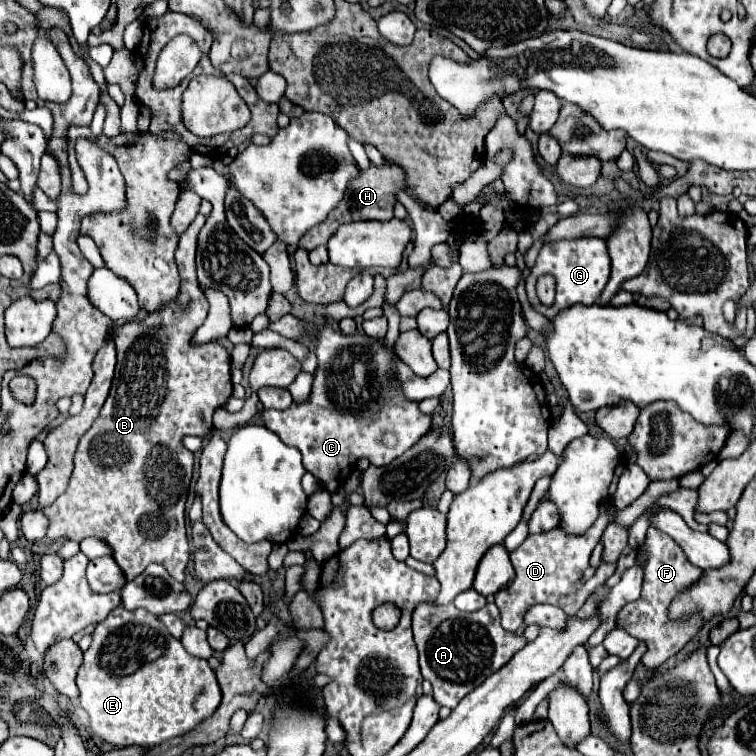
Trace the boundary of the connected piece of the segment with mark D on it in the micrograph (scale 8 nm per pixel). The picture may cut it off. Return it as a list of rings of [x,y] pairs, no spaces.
[[[601,511],[597,521],[587,529],[587,533],[567,535],[563,529],[535,533],[529,535],[515,551],[511,551],[515,579],[495,595],[495,605],[501,611],[503,629],[517,633],[519,627],[523,627],[523,619],[529,607],[537,603],[549,603],[561,607],[567,615],[573,617],[583,607],[583,603],[597,591],[596,586],[598,588],[602,586],[616,570],[616,563],[601,563],[595,574],[582,587],[575,587],[575,583],[583,577],[583,571],[589,567],[589,555],[597,545],[597,541],[601,539],[601,533],[605,531],[607,525],[609,525],[609,513]]]

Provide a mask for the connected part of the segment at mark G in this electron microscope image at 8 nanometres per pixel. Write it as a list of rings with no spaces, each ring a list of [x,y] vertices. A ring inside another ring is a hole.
[[[581,237],[577,241],[545,243],[539,251],[539,257],[537,257],[527,281],[525,281],[527,283],[527,295],[529,295],[533,309],[543,313],[547,319],[551,319],[561,309],[567,309],[569,305],[575,305],[575,303],[585,303],[585,305],[599,303],[599,295],[603,293],[603,289],[609,281],[609,273],[611,273],[611,261],[609,261],[609,255],[607,255],[605,239]],[[545,273],[551,273],[557,279],[557,293],[555,293],[555,301],[553,301],[551,307],[543,305],[539,301],[539,297],[535,295],[535,283]]]

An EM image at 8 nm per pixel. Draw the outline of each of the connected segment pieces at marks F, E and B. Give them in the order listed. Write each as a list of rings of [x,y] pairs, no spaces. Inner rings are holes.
[[[649,527],[641,549],[647,555],[647,563],[643,565],[643,573],[645,573],[643,591],[635,603],[629,603],[625,605],[625,609],[621,609],[619,627],[621,629],[625,627],[627,633],[647,643],[647,653],[641,657],[641,663],[645,669],[653,671],[661,667],[669,657],[679,653],[691,641],[691,637],[695,637],[703,627],[703,621],[699,617],[693,617],[693,621],[683,621],[683,623],[673,623],[667,617],[667,607],[673,601],[673,597],[679,591],[685,591],[691,583],[695,583],[701,577],[703,569],[689,565],[683,549],[667,533],[655,527]]]
[[[125,607],[113,609],[113,613],[95,627],[93,643],[85,651],[83,665],[77,671],[77,687],[81,691],[81,707],[91,717],[91,731],[115,747],[155,747],[167,739],[187,733],[197,725],[197,721],[209,717],[222,698],[215,672],[205,659],[189,655],[157,615],[149,611],[127,611]]]
[[[199,213],[179,239],[175,261],[181,275],[181,291],[177,299],[147,315],[145,323],[127,323],[115,329],[117,367],[109,397],[93,427],[79,441],[75,469],[67,491],[53,505],[43,509],[49,519],[47,539],[57,541],[67,537],[81,543],[87,537],[97,537],[107,541],[113,549],[113,559],[125,573],[127,581],[141,575],[149,563],[159,563],[177,581],[185,581],[185,567],[191,559],[185,527],[185,501],[193,475],[193,453],[185,449],[181,441],[185,435],[209,435],[213,429],[213,411],[223,407],[233,391],[231,359],[227,350],[216,341],[201,345],[191,343],[195,329],[205,321],[209,311],[209,303],[197,281],[195,263],[197,233],[203,225],[205,217]],[[149,317],[157,341],[149,341]]]

